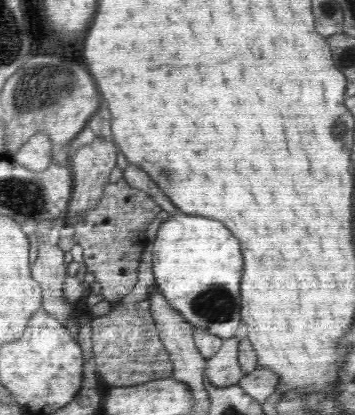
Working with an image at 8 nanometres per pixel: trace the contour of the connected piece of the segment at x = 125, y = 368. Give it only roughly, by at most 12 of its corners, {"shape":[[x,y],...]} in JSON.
{"shape":[[148,297],[92,318],[107,388],[172,377]]}

